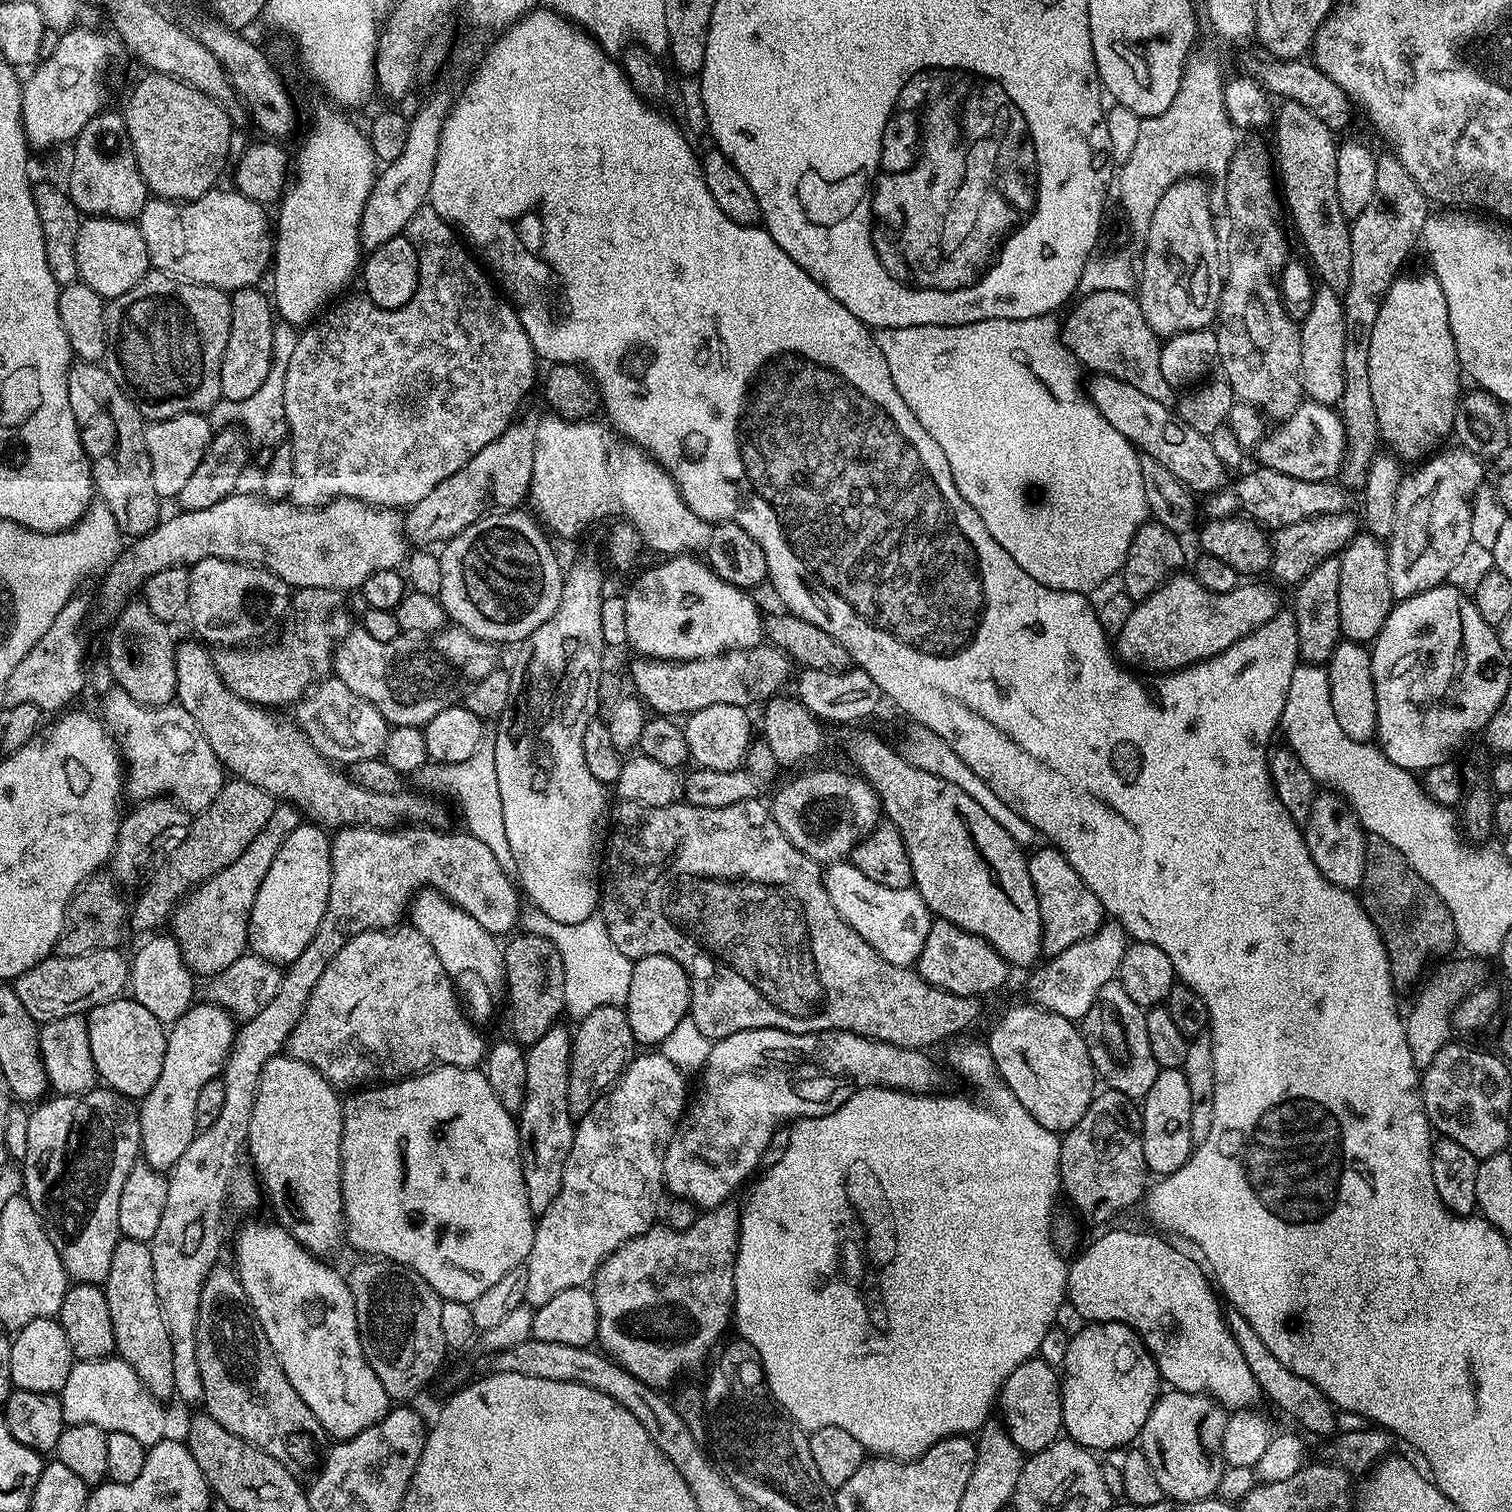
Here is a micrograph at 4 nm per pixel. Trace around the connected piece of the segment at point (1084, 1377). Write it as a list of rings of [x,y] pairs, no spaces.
[[[1118,1322],[1084,1326],[1068,1342],[1062,1365],[1063,1431],[1083,1448],[1120,1448],[1137,1439],[1162,1392],[1160,1371],[1140,1335]]]

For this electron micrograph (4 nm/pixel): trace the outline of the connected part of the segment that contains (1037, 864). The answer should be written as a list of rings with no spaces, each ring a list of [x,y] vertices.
[[[1037,847],[1028,856],[1028,869],[1030,870],[1030,882],[1034,882],[1040,917],[1044,923],[1042,952],[1045,957],[1049,958],[1062,954],[1067,947],[1076,942],[1082,942],[1087,936],[1094,936],[1095,932],[1105,923],[1106,913],[1098,902],[1094,890],[1090,890],[1086,882],[1082,882],[1078,870],[1070,866],[1066,857],[1056,848],[1043,847]]]

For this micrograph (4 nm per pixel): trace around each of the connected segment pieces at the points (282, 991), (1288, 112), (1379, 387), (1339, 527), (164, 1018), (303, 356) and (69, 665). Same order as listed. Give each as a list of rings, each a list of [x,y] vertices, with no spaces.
[[[357,826],[355,828],[341,828],[331,837],[332,841],[332,881],[328,895],[328,909],[306,950],[298,954],[294,963],[287,965],[281,975],[278,994],[254,1014],[254,1018],[243,1021],[236,1029],[236,1037],[228,1060],[224,1064],[222,1079],[226,1086],[226,1099],[222,1102],[222,1111],[214,1126],[201,1128],[196,1137],[186,1146],[182,1158],[172,1165],[167,1177],[168,1189],[166,1202],[162,1207],[161,1222],[155,1231],[150,1247],[154,1262],[154,1290],[158,1290],[158,1302],[162,1306],[162,1314],[166,1322],[166,1330],[170,1334],[170,1346],[174,1350],[174,1390],[175,1399],[184,1404],[203,1405],[204,1387],[202,1374],[198,1370],[198,1302],[202,1298],[202,1286],[210,1274],[210,1270],[217,1267],[220,1256],[220,1219],[224,1216],[224,1199],[228,1196],[228,1187],[232,1184],[232,1175],[236,1172],[236,1159],[240,1152],[245,1151],[250,1130],[250,1118],[254,1118],[254,1102],[258,1098],[258,1084],[262,1078],[262,1068],[270,1058],[281,1055],[285,1051],[290,1034],[294,1026],[302,1018],[306,1010],[306,1002],[314,990],[314,986],[322,978],[322,970],[342,950],[342,946],[351,936],[363,932],[379,932],[395,928],[405,919],[406,909],[417,892],[431,890],[441,892],[451,903],[457,904],[482,930],[491,932],[493,936],[503,937],[503,932],[511,933],[512,927],[519,925],[522,920],[520,908],[521,893],[514,883],[513,877],[498,866],[498,858],[494,853],[467,831],[452,833],[452,830],[437,830],[427,826],[400,826],[389,830],[384,826]]]
[[[1293,100],[1281,105],[1280,113],[1276,116],[1274,152],[1278,157],[1278,174],[1282,179],[1282,198],[1286,208],[1288,206],[1293,218],[1296,219],[1296,232],[1300,235],[1305,250],[1312,255],[1310,264],[1319,283],[1342,294],[1350,286],[1352,251],[1350,220],[1342,214],[1342,206],[1338,206],[1336,177],[1338,140],[1332,129],[1317,116],[1310,114],[1306,106]]]
[[[1428,270],[1417,276],[1404,275],[1397,275],[1378,310],[1378,322],[1374,322],[1370,390],[1378,410],[1381,441],[1401,461],[1420,462],[1452,436],[1456,404],[1462,395],[1462,369],[1450,330],[1446,294],[1442,294],[1438,278]]]
[[[1351,511],[1339,512],[1336,516],[1314,516],[1311,520],[1296,522],[1285,528],[1275,529],[1271,537],[1271,575],[1276,575],[1284,584],[1295,586],[1313,572],[1328,556],[1343,553],[1358,535],[1358,520]]]
[[[170,934],[156,936],[148,940],[133,955],[130,960],[130,996],[137,1000],[154,1018],[158,1018],[161,1024],[171,1026],[186,1010],[192,1007],[192,980],[194,973],[188,967],[188,963],[182,958],[180,948]]]
[[[425,206],[417,210],[414,218],[410,218],[406,235],[413,242],[424,240],[424,248],[422,244],[420,252],[420,285],[416,287],[410,303],[401,308],[380,308],[367,298],[359,300],[352,296],[349,300],[341,299],[336,305],[341,304],[333,312],[328,310],[323,313],[324,321],[321,324],[313,323],[297,335],[294,354],[290,354],[290,366],[286,370],[283,419],[286,424],[288,420],[288,428],[292,431],[290,443],[294,454],[294,490],[290,500],[301,508],[319,508],[330,500],[337,500],[339,496],[363,500],[365,504],[374,504],[377,508],[411,508],[412,505],[422,502],[422,498],[426,498],[426,494],[430,494],[434,486],[438,486],[438,482],[446,482],[450,474],[458,474],[458,470],[462,470],[466,462],[470,462],[470,458],[474,458],[474,454],[482,450],[482,446],[490,446],[490,442],[497,440],[517,419],[516,411],[527,398],[528,391],[535,384],[537,387],[538,357],[522,326],[519,311],[497,291],[487,275],[484,277],[480,273],[481,265],[472,261],[473,253],[461,243],[452,225],[446,223],[433,208]]]
[[[83,594],[73,596],[66,602],[66,606],[62,606],[62,610],[58,610],[58,618],[54,618],[54,622],[50,622],[50,630],[46,630],[46,634],[42,634],[42,638],[33,646],[30,654],[26,654],[26,658],[22,658],[22,662],[18,662],[18,666],[14,668],[14,674],[10,674],[8,687],[2,692],[8,708],[33,704],[40,708],[41,713],[48,714],[48,712],[56,711],[59,713],[71,705],[68,703],[84,688],[84,655],[88,652],[88,640],[83,636],[83,632],[84,619],[87,616],[88,600]]]

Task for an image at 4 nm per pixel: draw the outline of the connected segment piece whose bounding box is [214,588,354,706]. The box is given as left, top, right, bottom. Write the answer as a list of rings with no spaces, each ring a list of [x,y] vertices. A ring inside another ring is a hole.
[[[329,588],[295,589],[295,607],[304,608],[304,612],[294,613],[295,611],[293,611],[287,617],[286,623],[279,633],[279,636],[281,635],[280,644],[274,645],[273,648],[260,648],[264,646],[220,648],[215,653],[216,669],[222,678],[222,682],[226,682],[226,686],[230,686],[230,690],[234,690],[234,694],[238,694],[238,698],[248,700],[252,704],[261,706],[289,704],[289,706],[292,706],[303,700],[309,689],[319,684],[332,672],[332,657],[336,655],[336,647],[354,627],[352,616],[348,613],[348,604],[344,600],[347,600],[345,593],[335,592]]]

